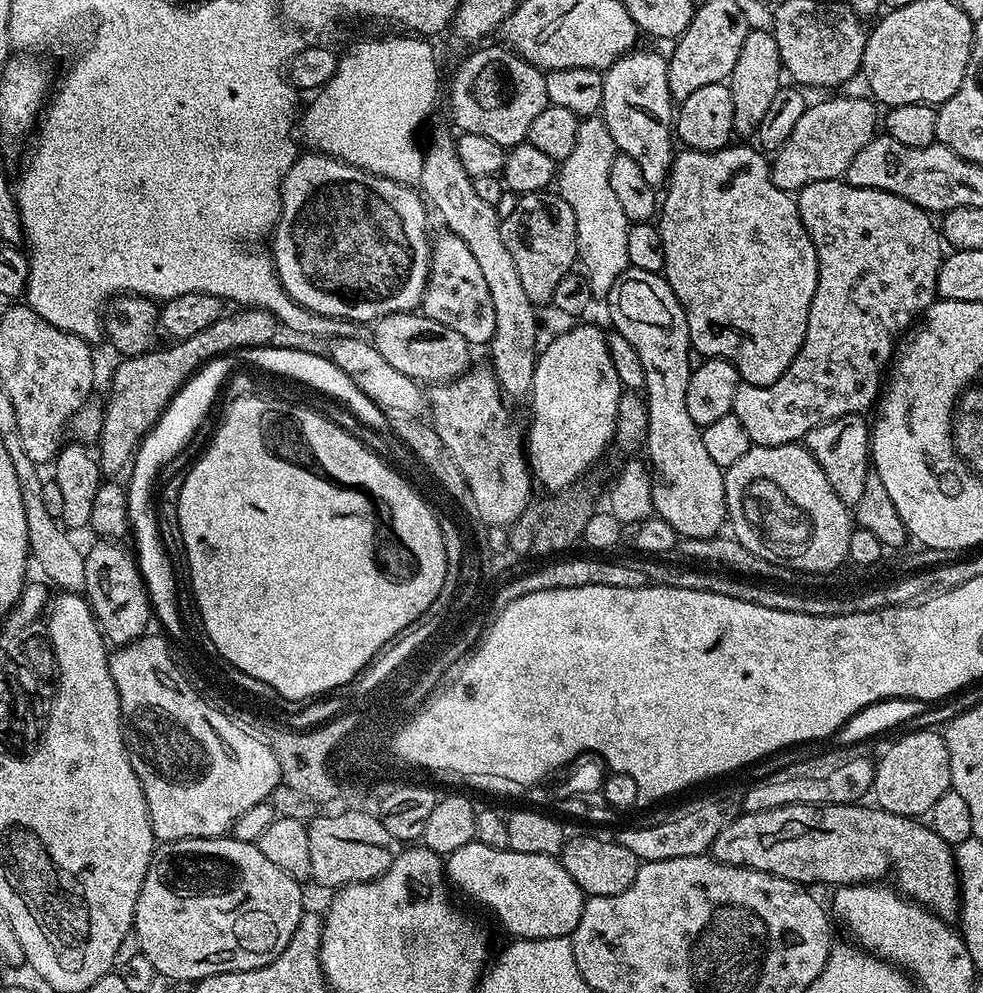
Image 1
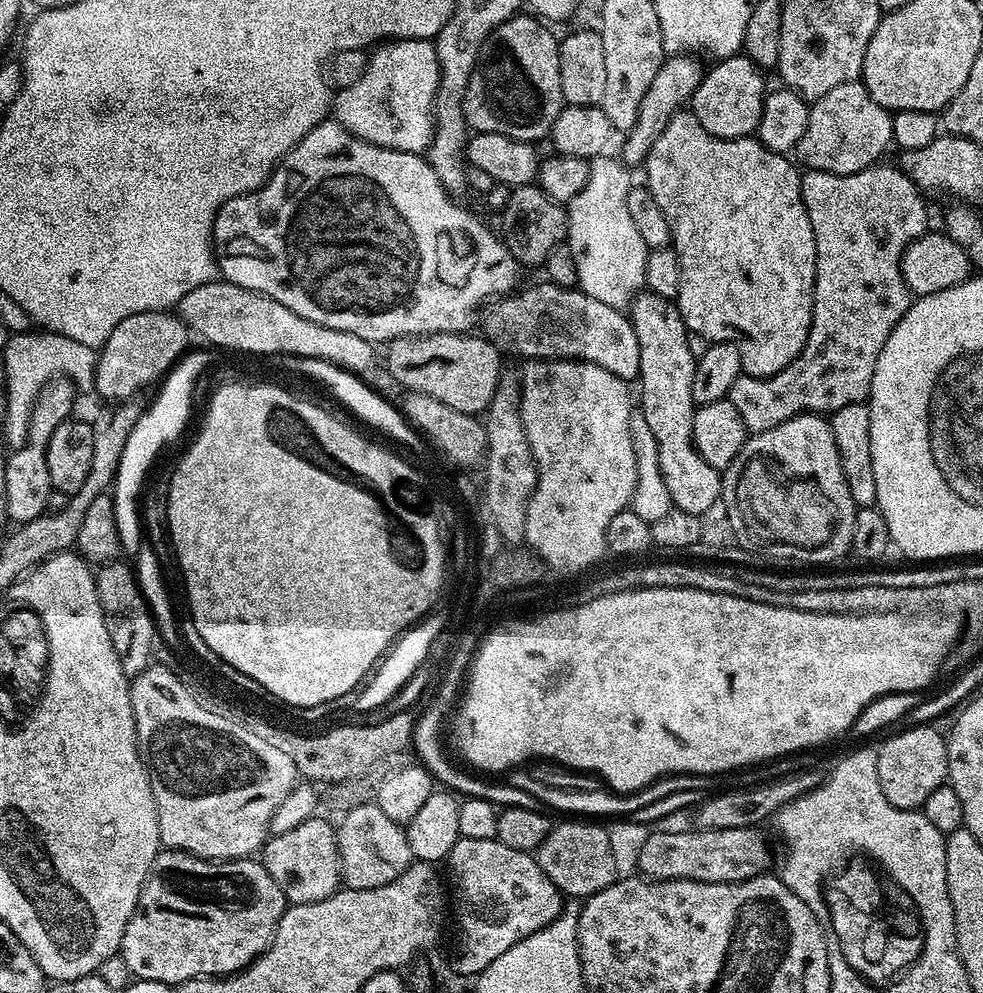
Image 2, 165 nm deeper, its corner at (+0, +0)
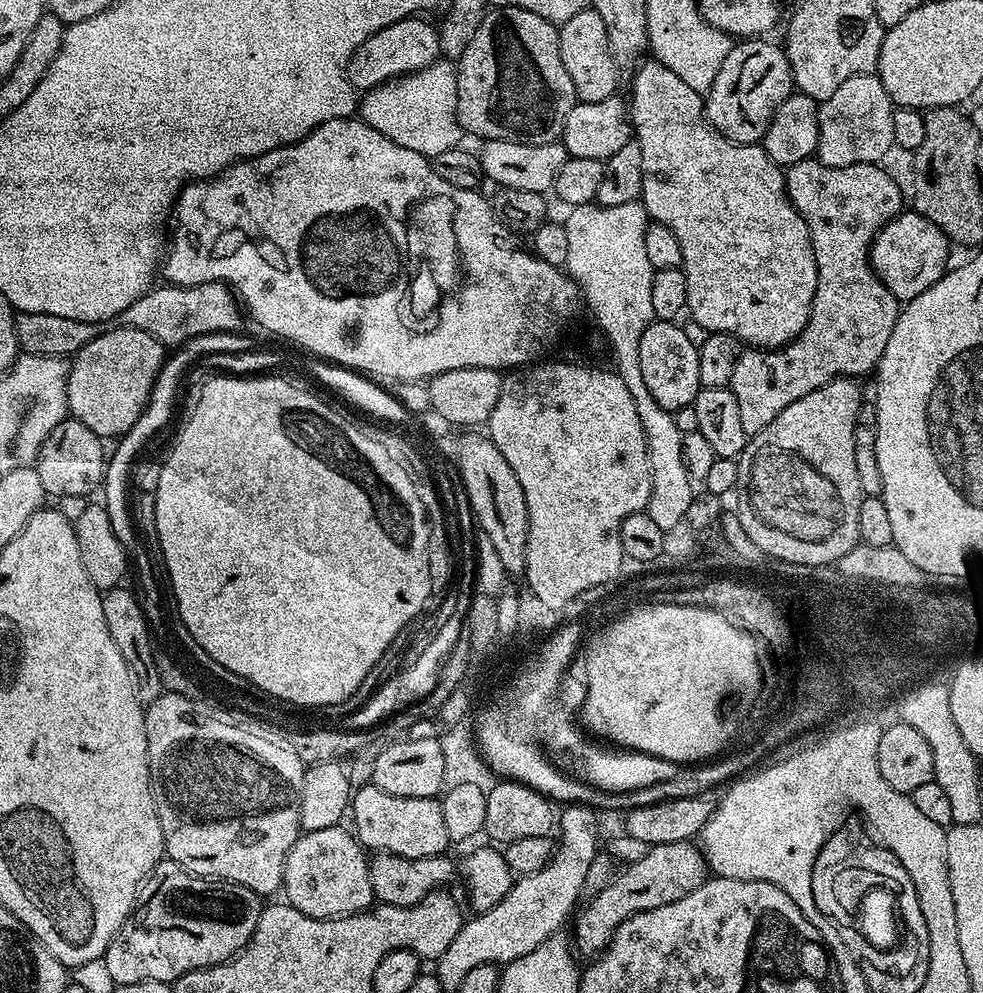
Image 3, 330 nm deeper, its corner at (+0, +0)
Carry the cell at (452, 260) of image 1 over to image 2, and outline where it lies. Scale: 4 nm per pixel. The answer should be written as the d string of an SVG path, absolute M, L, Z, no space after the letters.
M541 282L533 288L523 288L493 299L479 317L479 327L480 324L484 327L484 339L499 348L501 353L521 352L528 360L585 360L594 366L602 366L602 370L610 370L614 378L622 378L626 382L639 377L638 334L634 334L631 319L621 309L588 297L579 287L559 288L557 284Z

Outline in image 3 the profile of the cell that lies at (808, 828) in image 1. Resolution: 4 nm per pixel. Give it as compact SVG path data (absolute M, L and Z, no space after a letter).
M683 840L682 842L670 842L669 844L654 844L649 847L646 854L642 854L638 858L638 862L628 864L621 867L613 876L601 892L595 893L591 897L592 900L584 909L579 909L576 920L576 940L574 936L574 948L581 957L595 957L603 952L604 948L610 942L610 938L614 934L614 930L626 918L630 918L639 912L646 910L654 910L658 906L666 906L670 902L678 902L678 898L686 898L686 894L690 894L694 890L698 890L698 886L702 886L710 879L710 869L707 860L704 859L703 851L695 843Z

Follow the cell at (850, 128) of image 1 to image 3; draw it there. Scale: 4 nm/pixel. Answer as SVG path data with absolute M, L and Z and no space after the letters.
M879 76L846 78L830 98L819 101L818 146L816 156L826 166L880 164L883 156L894 148L894 107L886 86Z

